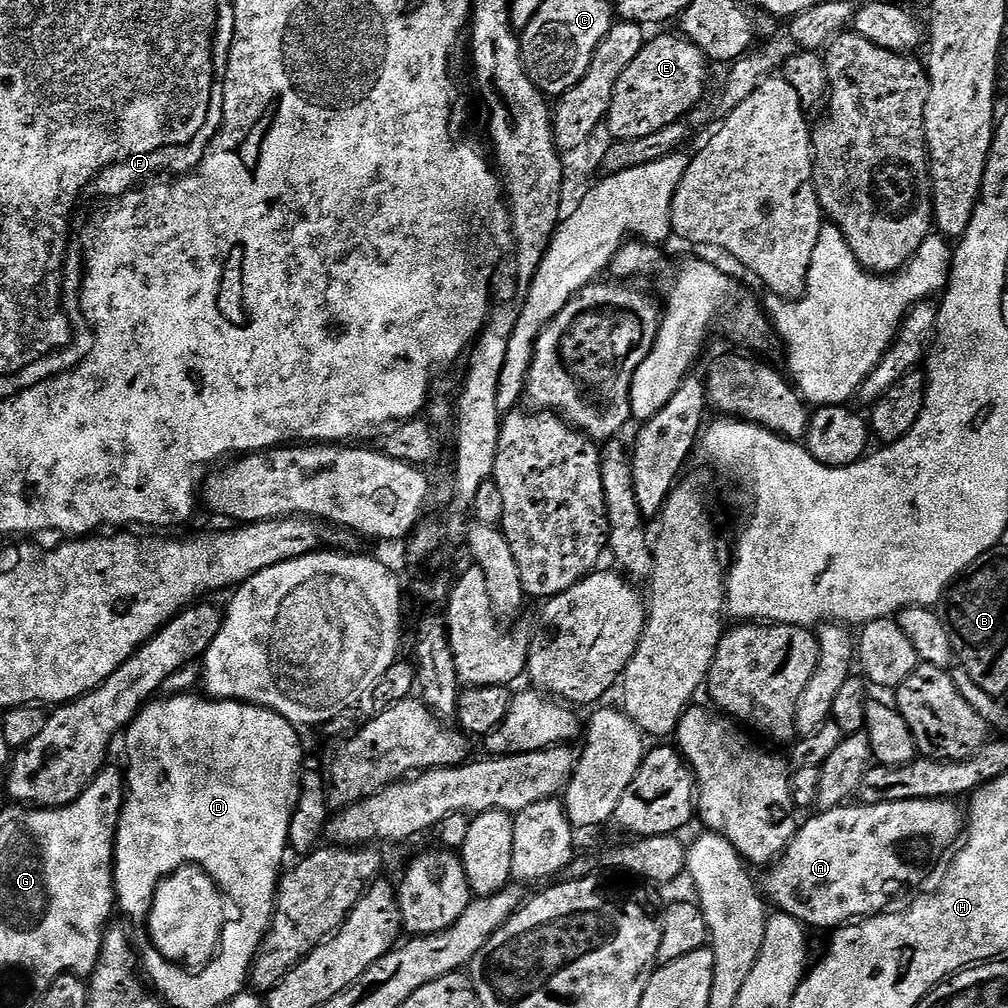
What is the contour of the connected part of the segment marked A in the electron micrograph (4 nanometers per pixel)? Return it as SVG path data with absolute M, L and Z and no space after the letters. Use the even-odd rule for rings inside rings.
M951 799L855 803L817 811L817 816L810 817L805 824L803 821L792 835L787 848L765 871L769 872L764 876L762 892L770 904L772 899L771 907L790 914L809 929L835 930L885 911L891 905L888 903L903 890L904 884L911 882L919 864L926 863L932 852L940 852L947 844L957 843L956 808Z

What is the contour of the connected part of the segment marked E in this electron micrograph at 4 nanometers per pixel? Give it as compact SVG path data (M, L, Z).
M683 35L656 36L624 70L614 86L606 115L606 129L615 140L646 138L667 124L683 120L701 100L708 84L710 61L704 51Z

